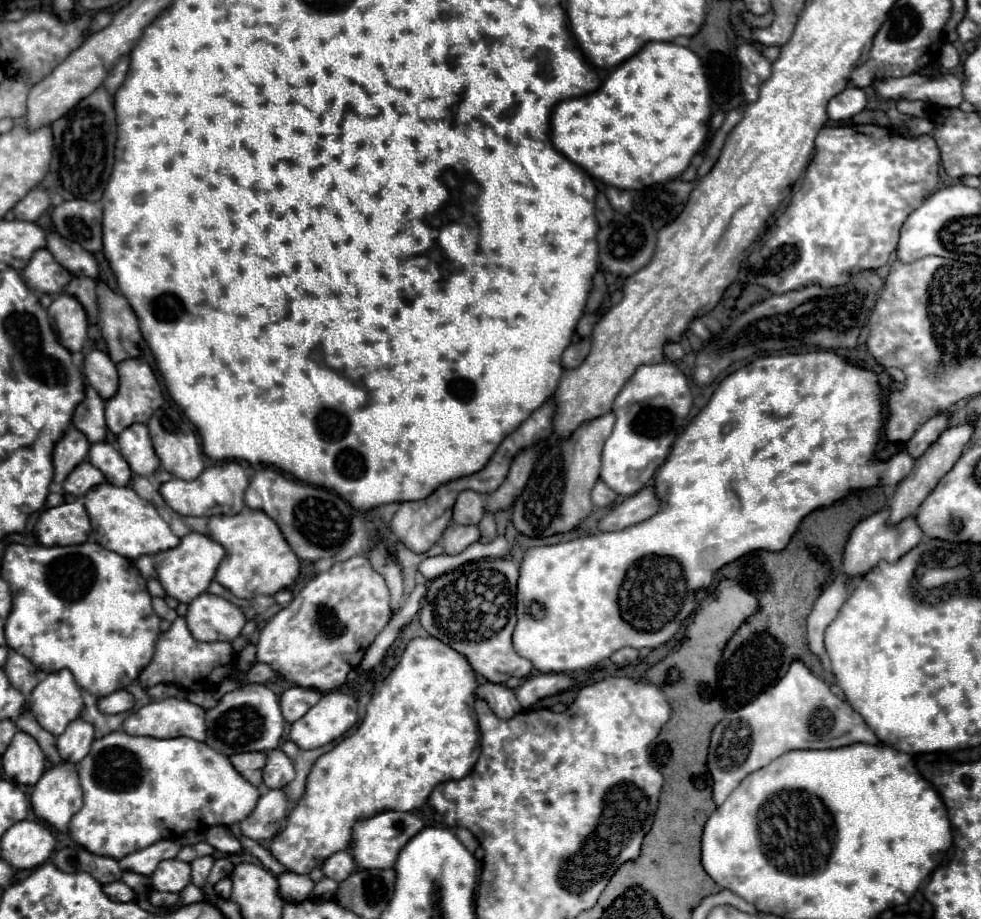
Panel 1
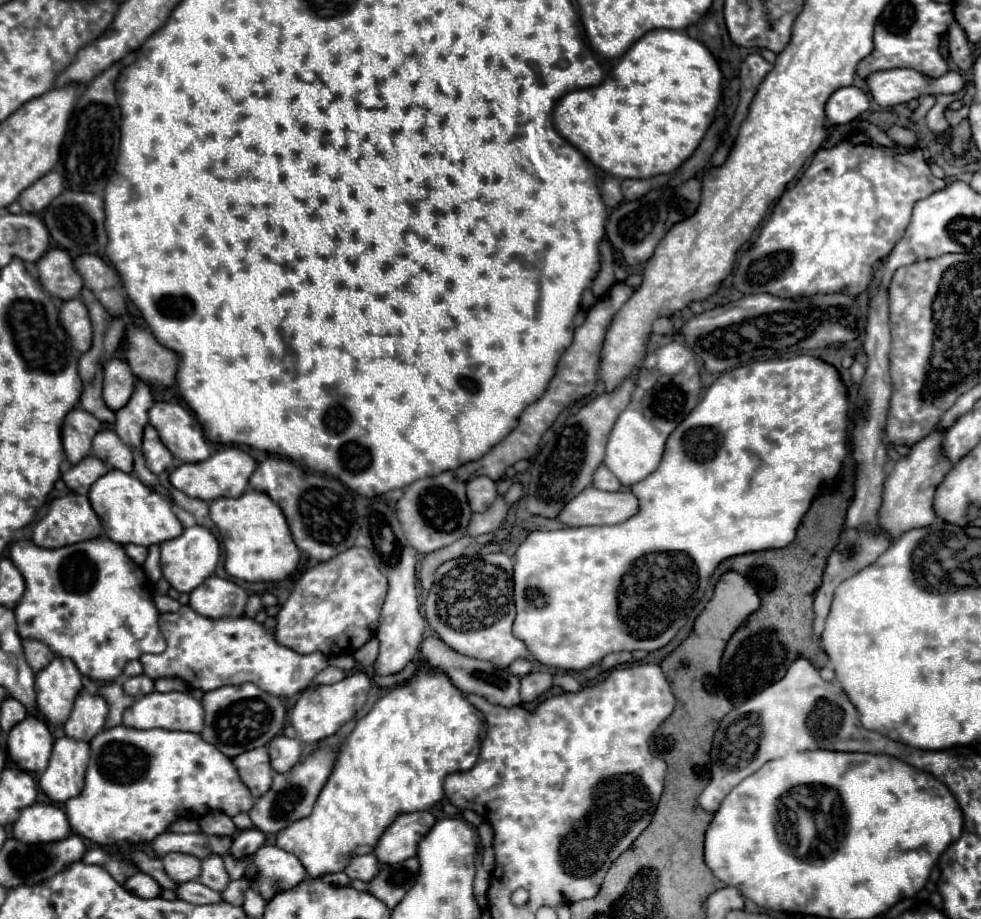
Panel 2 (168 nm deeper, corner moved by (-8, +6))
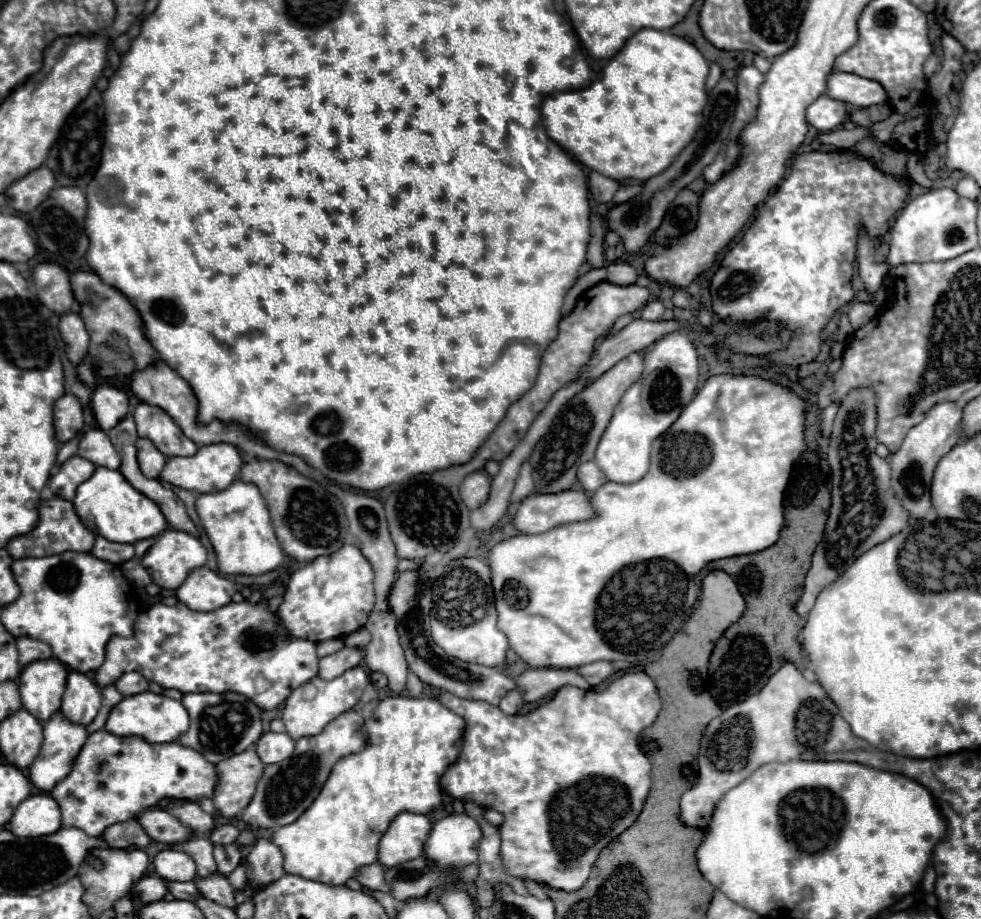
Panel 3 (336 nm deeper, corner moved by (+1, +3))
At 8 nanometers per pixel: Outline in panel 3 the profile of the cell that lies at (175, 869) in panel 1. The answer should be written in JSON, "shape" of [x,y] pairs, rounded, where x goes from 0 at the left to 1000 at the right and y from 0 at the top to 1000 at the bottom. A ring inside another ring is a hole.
{"shape":[[[165,925],[157,934],[157,942],[159,942],[161,953],[167,955],[167,958],[190,960],[190,958],[198,958],[200,955],[200,940],[188,927]]]}

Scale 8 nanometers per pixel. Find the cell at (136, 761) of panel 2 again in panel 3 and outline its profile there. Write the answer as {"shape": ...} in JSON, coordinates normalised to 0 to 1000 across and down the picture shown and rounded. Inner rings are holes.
{"shape":[[[100,794],[90,801],[75,829],[75,838],[53,860],[53,868],[63,884],[65,901],[82,901],[90,910],[102,912],[114,897],[141,892],[143,886],[163,879],[163,871],[206,871],[216,868],[222,855],[220,834],[198,814],[183,807],[159,810],[143,801],[116,801]]]}

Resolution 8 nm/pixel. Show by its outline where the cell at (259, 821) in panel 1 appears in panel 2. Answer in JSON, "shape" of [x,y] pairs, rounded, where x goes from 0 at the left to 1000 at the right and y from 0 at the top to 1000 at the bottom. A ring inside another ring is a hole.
{"shape":[[[325,813],[319,819],[315,819],[309,828],[305,828],[301,835],[297,835],[297,839],[280,841],[276,859],[270,865],[266,865],[260,872],[258,880],[254,882],[254,889],[256,889],[258,898],[262,902],[266,902],[268,906],[282,906],[288,900],[297,898],[299,893],[305,893],[305,891],[313,889],[319,882],[319,876],[321,876],[329,854],[333,852],[333,848],[337,843],[341,826],[344,826],[344,815]]]}

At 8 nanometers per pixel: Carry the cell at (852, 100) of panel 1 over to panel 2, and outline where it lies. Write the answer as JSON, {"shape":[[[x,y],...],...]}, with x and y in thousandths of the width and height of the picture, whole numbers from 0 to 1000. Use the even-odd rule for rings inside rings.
{"shape":[[[870,92],[849,99],[841,112],[841,125],[847,136],[861,136],[886,119],[886,103]]]}

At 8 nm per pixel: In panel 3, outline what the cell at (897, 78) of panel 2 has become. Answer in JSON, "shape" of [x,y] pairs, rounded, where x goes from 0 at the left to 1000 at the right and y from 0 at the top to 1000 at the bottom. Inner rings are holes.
{"shape":[[[848,78],[844,85],[844,100],[846,107],[854,107],[862,113],[885,118],[891,113],[905,111],[905,102],[901,94],[893,87],[885,87],[873,81],[862,78]]]}

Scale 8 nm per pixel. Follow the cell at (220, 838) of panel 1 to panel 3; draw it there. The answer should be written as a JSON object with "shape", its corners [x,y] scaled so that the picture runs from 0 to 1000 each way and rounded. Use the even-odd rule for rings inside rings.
{"shape":[[[165,871],[163,877],[175,886],[183,897],[188,897],[198,908],[212,908],[218,903],[220,894],[214,886],[210,886],[200,873],[192,871]]]}

